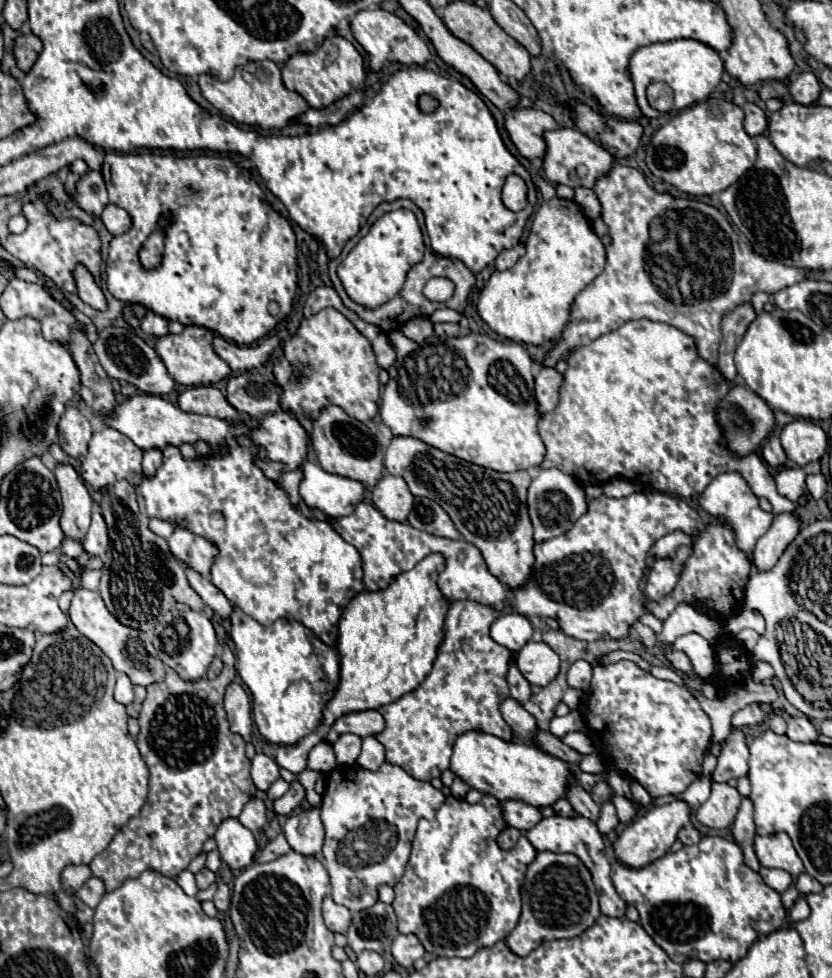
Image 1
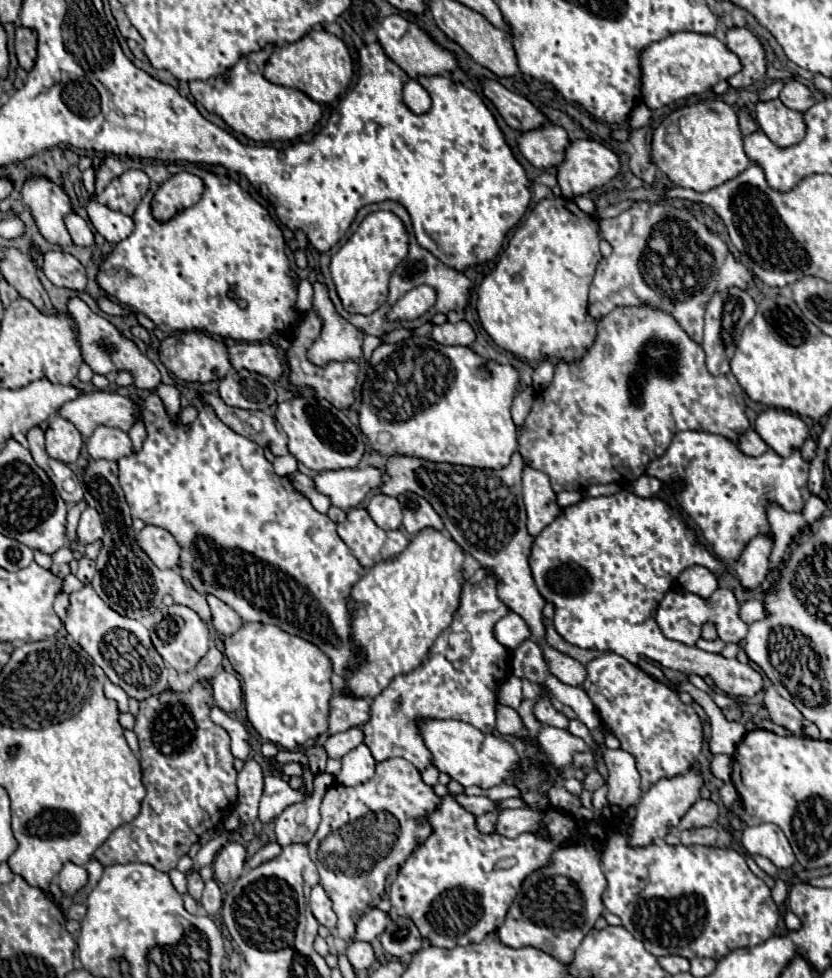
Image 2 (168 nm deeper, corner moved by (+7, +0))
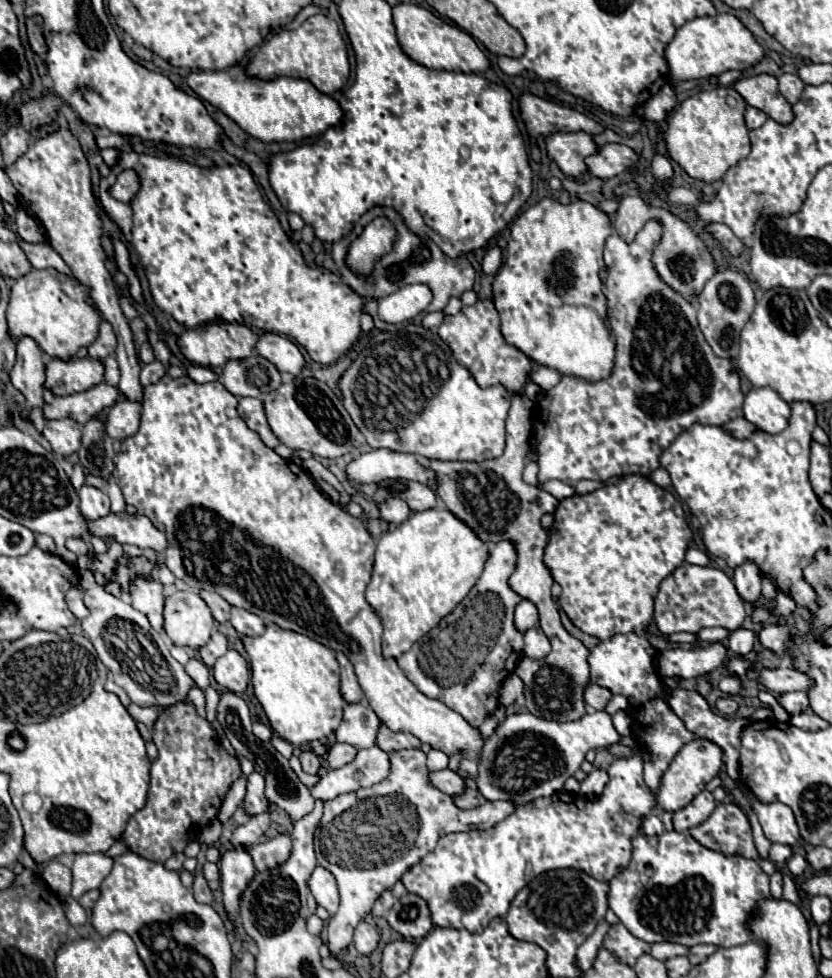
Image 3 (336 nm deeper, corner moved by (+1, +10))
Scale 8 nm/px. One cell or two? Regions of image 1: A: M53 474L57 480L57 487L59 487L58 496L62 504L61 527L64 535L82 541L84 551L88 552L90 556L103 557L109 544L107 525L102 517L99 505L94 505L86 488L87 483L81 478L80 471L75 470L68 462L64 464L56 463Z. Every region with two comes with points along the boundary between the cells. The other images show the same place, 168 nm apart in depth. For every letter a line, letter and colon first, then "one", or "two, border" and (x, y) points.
A: two, border (94, 505), (90, 511), (90, 523), (82, 540)

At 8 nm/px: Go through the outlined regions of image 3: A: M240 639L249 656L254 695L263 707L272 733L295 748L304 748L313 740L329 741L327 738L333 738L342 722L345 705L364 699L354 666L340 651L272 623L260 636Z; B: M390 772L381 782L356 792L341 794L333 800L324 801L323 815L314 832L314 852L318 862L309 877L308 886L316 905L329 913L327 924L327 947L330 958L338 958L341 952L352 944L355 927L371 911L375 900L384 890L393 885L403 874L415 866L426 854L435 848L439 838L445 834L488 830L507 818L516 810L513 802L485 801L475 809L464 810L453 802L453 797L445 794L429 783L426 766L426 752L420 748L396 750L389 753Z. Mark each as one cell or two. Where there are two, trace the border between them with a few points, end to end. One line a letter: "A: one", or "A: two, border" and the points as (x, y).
A: two, border (335, 651), (335, 658), (339, 666), (339, 691), (347, 702)
B: two, border (318, 865), (322, 865), (336, 881), (338, 905), (330, 917)

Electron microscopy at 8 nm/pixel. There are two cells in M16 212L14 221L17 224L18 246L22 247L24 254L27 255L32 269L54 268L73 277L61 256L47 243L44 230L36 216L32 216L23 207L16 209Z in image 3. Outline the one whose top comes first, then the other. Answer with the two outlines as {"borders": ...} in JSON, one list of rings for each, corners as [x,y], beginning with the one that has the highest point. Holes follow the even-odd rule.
{"borders":[[[[23,207],[16,209],[15,224],[17,224],[17,237],[21,237],[22,240],[27,242],[43,242],[46,241],[46,235],[40,225],[40,221],[36,216],[32,216]]],[[[18,237],[18,246],[22,247],[24,254],[27,255],[27,260],[29,260],[32,269],[54,268],[54,270],[58,272],[73,277],[67,264],[65,264],[61,256],[49,246],[47,241],[33,243],[24,241],[21,237]]]]}

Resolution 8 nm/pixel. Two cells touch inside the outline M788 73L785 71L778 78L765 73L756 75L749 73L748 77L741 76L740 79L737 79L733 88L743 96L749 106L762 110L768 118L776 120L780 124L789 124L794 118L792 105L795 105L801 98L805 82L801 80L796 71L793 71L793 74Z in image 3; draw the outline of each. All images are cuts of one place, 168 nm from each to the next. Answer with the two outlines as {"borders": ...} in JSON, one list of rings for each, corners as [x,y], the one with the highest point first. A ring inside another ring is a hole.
{"borders":[[[[785,71],[777,78],[778,90],[789,104],[795,105],[801,98],[803,89],[805,89],[805,82],[801,80],[796,71],[793,71],[793,74],[788,73],[788,71]]],[[[749,73],[748,77],[737,79],[734,85],[749,106],[762,110],[768,118],[780,124],[789,124],[793,120],[792,105],[781,96],[776,76]]]]}

